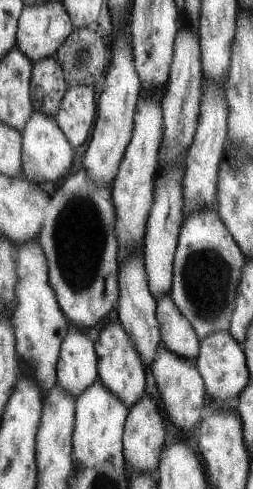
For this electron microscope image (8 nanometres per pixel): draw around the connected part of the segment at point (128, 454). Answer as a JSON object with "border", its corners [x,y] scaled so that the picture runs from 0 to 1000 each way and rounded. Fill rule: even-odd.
{"border":[[[577,806],[502,836],[478,902],[486,941],[514,967],[617,963],[656,896],[648,863],[617,824]]]}

